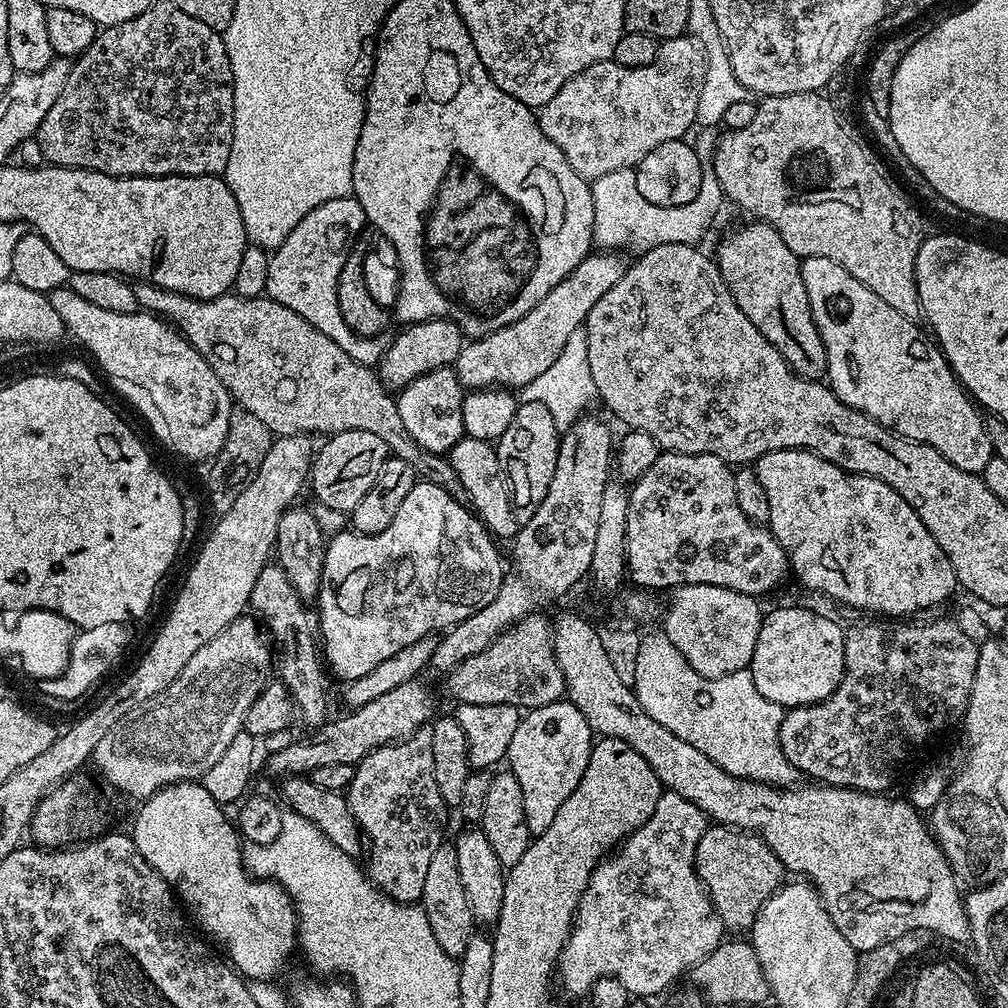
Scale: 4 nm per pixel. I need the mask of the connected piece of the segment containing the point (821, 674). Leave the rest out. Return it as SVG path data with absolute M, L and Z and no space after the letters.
M776 608L760 621L758 646L754 646L750 671L758 694L770 702L780 704L785 710L803 708L806 704L817 704L825 700L839 686L844 677L844 633L828 616L811 612L808 608Z

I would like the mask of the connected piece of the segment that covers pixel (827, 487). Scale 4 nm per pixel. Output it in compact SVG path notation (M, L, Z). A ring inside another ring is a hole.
M783 448L774 450L761 456L755 461L754 469L759 482L762 482L762 490L766 490L766 502L770 502L770 518L767 527L770 529L776 541L784 548L784 553L788 556L788 563L794 576L797 576L808 588L813 588L816 592L821 592L824 596L829 596L832 600L837 600L840 604L849 604L852 608L861 608L864 612L881 612L884 618L908 618L911 612L916 612L919 608L932 608L935 604L940 604L952 591L957 591L956 575L938 542L922 526L922 518L898 494L889 484L882 482L873 476L859 476L856 472L843 472L836 464L829 460L824 460L820 456L815 456L813 452L806 452L802 448Z

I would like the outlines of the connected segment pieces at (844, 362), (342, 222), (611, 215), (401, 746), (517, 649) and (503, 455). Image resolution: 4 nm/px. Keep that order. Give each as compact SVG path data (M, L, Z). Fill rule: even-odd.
M805 256L801 259L800 269L802 270L802 282L806 286L806 298L810 298L810 310L814 314L814 322L818 326L818 334L822 334L822 342L826 346L826 358L828 359L826 380L832 391L836 393L836 397L846 406L866 414L871 420L876 420L884 428L891 428L899 436L904 436L907 440L917 440L920 444L934 446L934 450L938 450L938 454L942 454L951 464L958 466L958 470L980 474L994 455L985 417L972 397L965 392L964 385L953 374L944 353L926 335L925 329L923 327L920 329L921 325L917 321L898 314L898 310L894 310L894 306L886 306L886 302L882 302L882 298L878 298L878 294L874 294L874 290L870 290L870 286L862 286L862 282L858 282L858 278L854 278L854 274L850 274L850 270L842 270L842 266L838 266L838 262L830 262L830 258Z
M353 195L322 202L322 206L310 210L310 214L306 214L306 218L302 218L302 222L290 230L290 238L286 238L286 242L271 253L266 295L269 300L286 306L286 310L302 314L310 326L322 330L326 338L340 343L347 352L380 352L386 346L385 337L357 336L354 329L346 326L346 318L342 318L342 310L338 308L338 278L342 274L344 258L355 241L352 239L363 228L366 228L364 211Z
M630 168L602 174L602 178L591 181L590 187L594 202L593 245L600 250L629 248L632 254L673 242L699 245L699 240L707 234L712 219L720 212L720 203L725 203L726 200L718 178L710 170L705 170L702 174L698 198L694 198L694 202L686 202L686 206L654 206L654 202L646 202L646 198L638 194L636 174Z
M425 726L425 727L419 728L419 730L416 731L416 733L414 733L413 736L407 736L407 738L405 738L404 740L396 741L394 748L393 748L393 745L387 744L386 746L382 746L378 750L374 750L370 754L366 754L366 758L362 758L359 764L355 765L355 768L352 774L352 780L348 784L347 789L346 789L346 795L348 798L348 805L350 806L350 810L356 815L356 821L359 822L363 835L366 837L367 843L368 843L368 840L370 843L372 843L372 861L370 861L369 864L366 864L366 875L368 879L371 880L372 883L375 884L376 887L380 889L380 891L386 893L386 895L388 895L388 897L390 897L392 900L395 900L397 904L416 904L417 901L419 901L420 899L420 895L422 894L422 886L426 886L426 873L428 871L428 867L430 867L430 858L434 854L434 850L438 850L438 846L440 844L445 843L446 836L444 836L444 823L446 823L448 820L448 815L450 815L450 809L448 805L445 804L444 799L442 798L442 794L438 794L438 782L434 782L434 738L432 737L431 727ZM394 748L395 748L395 751L398 750L401 752L402 755L404 755L404 757L402 757L401 760L391 760L391 758L388 757L388 755L390 755L392 751L394 751Z
M541 614L506 629L486 650L467 656L447 673L448 692L461 704L509 704L521 710L553 704L565 695L562 670L554 658L550 620Z
M520 402L516 405L510 426L506 426L495 445L500 470L504 473L508 494L512 498L512 508L516 511L517 525L531 518L534 510L538 510L542 498L546 498L546 490L550 490L550 478L558 462L561 435L561 429L554 418L550 418L550 410L546 410L542 402Z

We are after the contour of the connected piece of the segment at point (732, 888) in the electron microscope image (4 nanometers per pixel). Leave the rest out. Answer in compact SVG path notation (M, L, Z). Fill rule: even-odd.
M709 826L702 834L696 851L696 873L704 884L725 929L740 934L751 929L764 904L786 880L780 859L759 835L727 826Z

